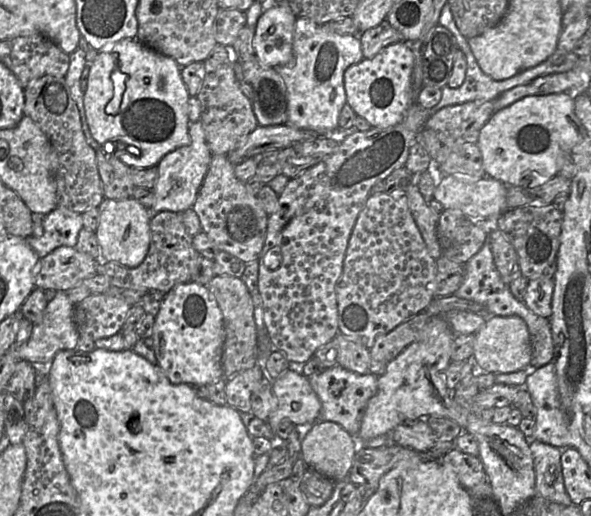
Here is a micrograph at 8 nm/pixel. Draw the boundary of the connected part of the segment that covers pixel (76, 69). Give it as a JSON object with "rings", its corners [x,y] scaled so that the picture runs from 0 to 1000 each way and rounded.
{"rings":[[[132,93],[122,105],[117,107],[117,132],[108,153],[118,172],[122,190],[132,207],[137,231],[137,244],[146,273],[161,293],[166,293],[171,287],[171,283],[157,269],[154,256],[151,252],[142,211],[142,180],[137,176],[135,171],[135,153],[139,147],[142,128],[146,124],[144,107],[144,101]]]}

